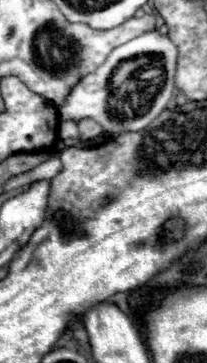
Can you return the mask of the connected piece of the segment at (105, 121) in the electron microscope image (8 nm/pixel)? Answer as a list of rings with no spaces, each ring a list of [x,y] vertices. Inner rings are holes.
[[[145,32],[139,38],[133,38],[121,46],[117,46],[109,58],[89,76],[85,76],[69,94],[65,106],[59,108],[61,120],[81,120],[93,118],[103,126],[103,130],[111,136],[131,130],[147,128],[169,104],[175,90],[175,70],[177,70],[177,46],[161,32]],[[143,56],[143,68],[137,70],[129,80],[125,80],[117,90],[111,88],[111,76],[115,68],[125,62]]]

